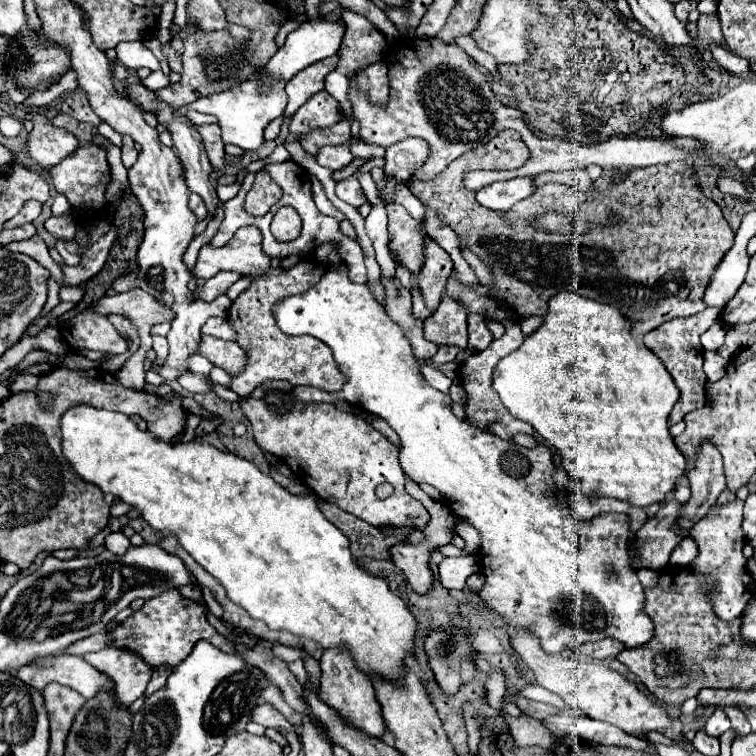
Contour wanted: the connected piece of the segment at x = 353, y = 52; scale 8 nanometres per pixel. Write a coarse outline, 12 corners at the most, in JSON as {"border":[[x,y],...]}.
{"border":[[352,14],[336,70],[344,76],[384,58],[386,38]]}

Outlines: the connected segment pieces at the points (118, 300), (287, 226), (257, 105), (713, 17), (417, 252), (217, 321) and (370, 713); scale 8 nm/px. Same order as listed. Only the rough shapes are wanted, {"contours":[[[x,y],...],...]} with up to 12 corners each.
{"contours":[[[140,288],[104,296],[94,310],[120,314],[136,326],[140,346],[152,348],[152,326],[172,312]],[[280,208],[272,218],[272,234],[280,240],[300,236],[300,216]],[[256,70],[232,90],[176,108],[218,118],[224,144],[256,150],[286,108],[284,86],[260,92]],[[702,14],[698,30],[724,42],[718,14]],[[386,204],[390,252],[418,276],[424,266],[424,222]],[[208,318],[202,334],[236,342],[226,318]],[[350,654],[320,658],[318,698],[350,728],[382,738],[374,684]]]}

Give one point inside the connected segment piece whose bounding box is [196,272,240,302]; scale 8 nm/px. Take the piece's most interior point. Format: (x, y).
(221, 282)

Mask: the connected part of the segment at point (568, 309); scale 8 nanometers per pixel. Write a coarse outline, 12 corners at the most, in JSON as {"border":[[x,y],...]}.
{"border":[[576,292],[494,368],[588,498],[684,478],[678,388]]}

